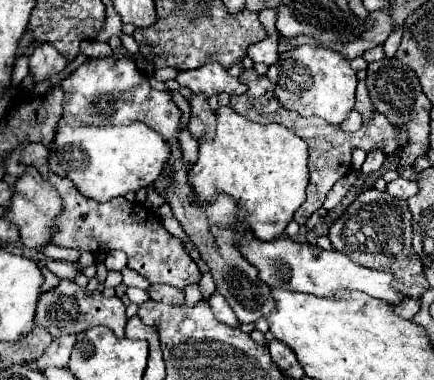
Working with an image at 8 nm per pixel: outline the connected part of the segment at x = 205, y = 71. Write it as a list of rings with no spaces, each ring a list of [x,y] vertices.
[[[216,62],[204,64],[204,66],[196,68],[196,70],[178,72],[176,82],[180,86],[190,88],[192,92],[202,92],[206,96],[220,94],[220,92],[228,92],[230,96],[232,94],[244,94],[246,92],[246,84],[242,84],[238,78],[230,76],[226,72],[226,68],[222,68]]]

